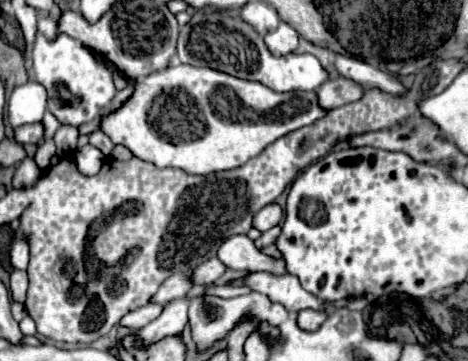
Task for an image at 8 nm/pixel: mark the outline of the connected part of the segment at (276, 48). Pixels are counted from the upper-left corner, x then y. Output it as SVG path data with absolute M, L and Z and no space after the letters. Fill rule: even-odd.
M280 22L280 26L274 32L264 36L264 42L274 56L284 56L298 48L298 34L292 26L288 26L286 22Z

